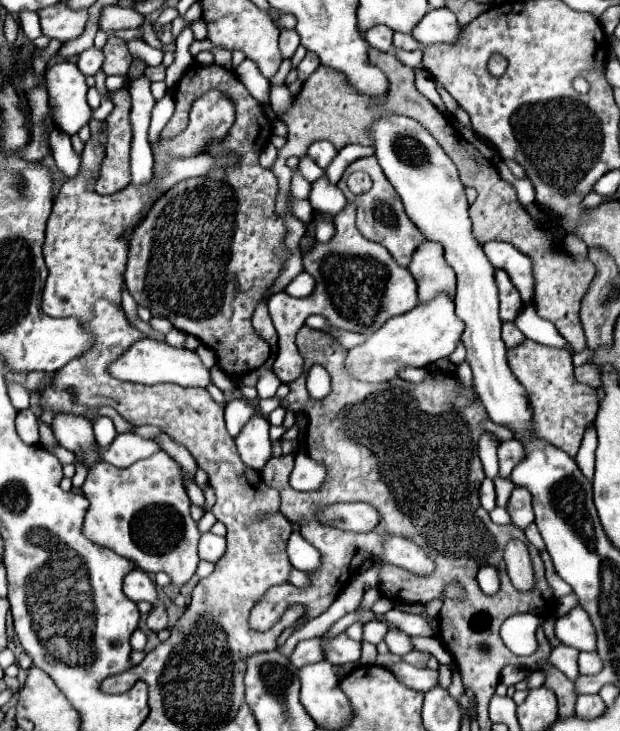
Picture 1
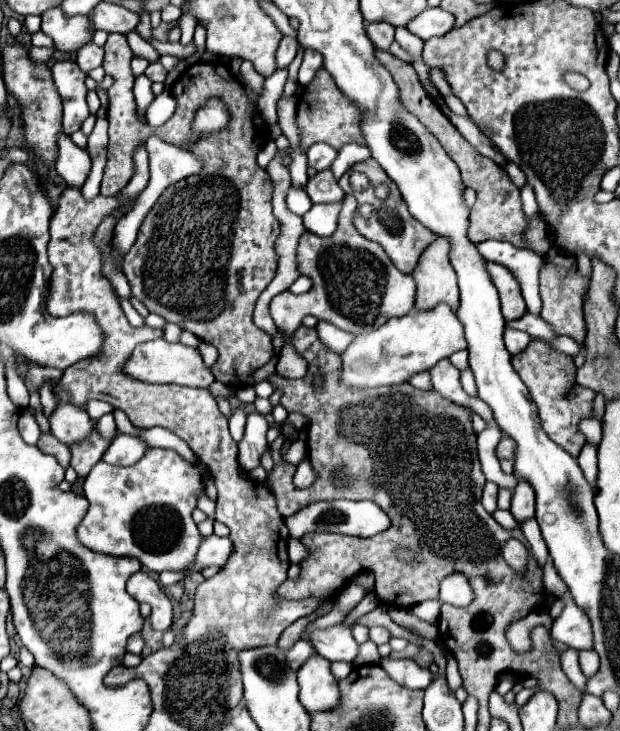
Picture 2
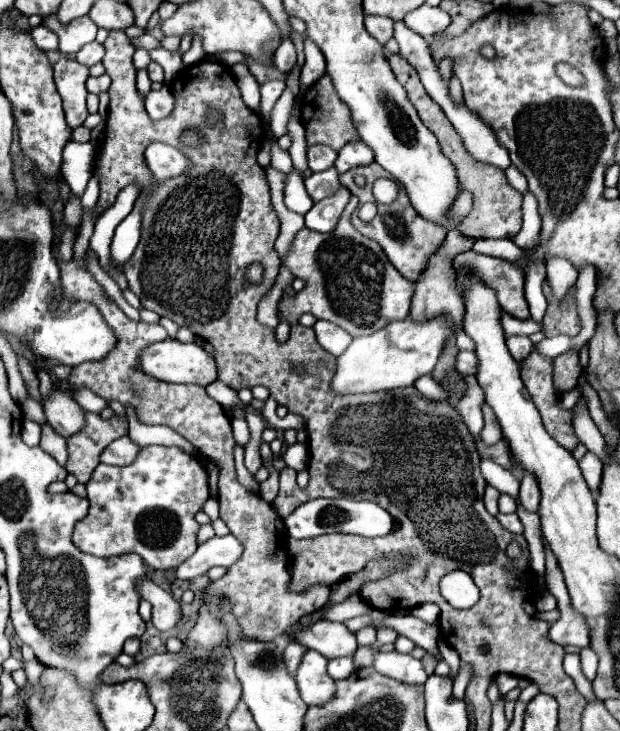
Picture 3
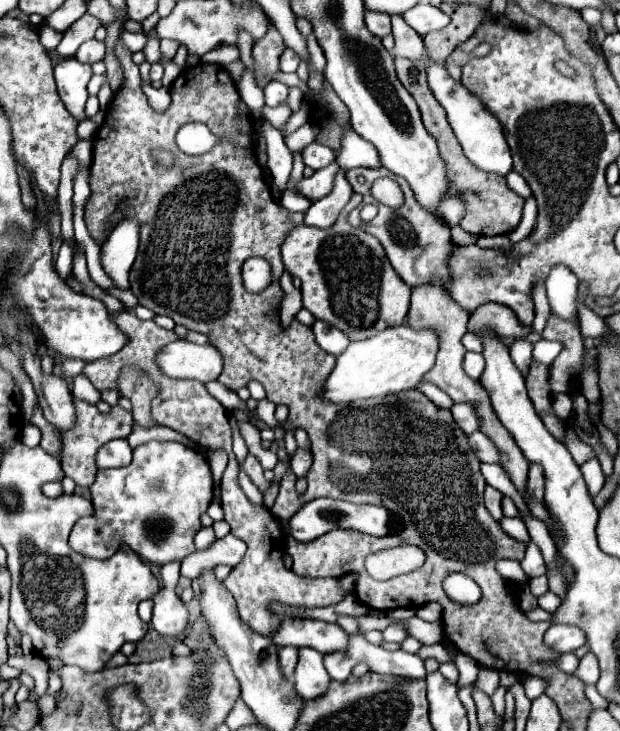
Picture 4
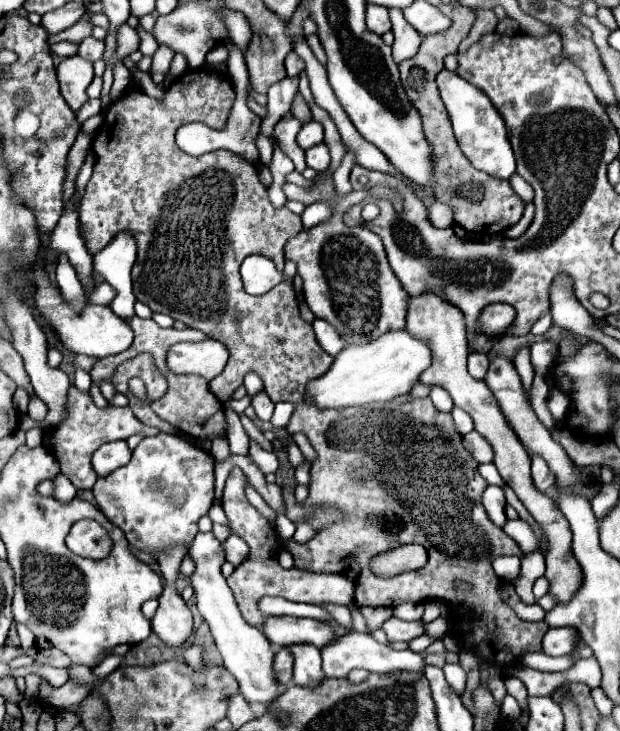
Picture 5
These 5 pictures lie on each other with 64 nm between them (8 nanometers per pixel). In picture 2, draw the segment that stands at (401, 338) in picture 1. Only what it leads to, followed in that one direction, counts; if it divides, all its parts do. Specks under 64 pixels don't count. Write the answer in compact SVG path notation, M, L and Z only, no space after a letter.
M438 304L432 310L412 310L366 336L358 336L342 354L342 378L344 384L354 388L402 384L408 382L408 376L430 370L438 360L450 358L464 348L464 326L448 304Z

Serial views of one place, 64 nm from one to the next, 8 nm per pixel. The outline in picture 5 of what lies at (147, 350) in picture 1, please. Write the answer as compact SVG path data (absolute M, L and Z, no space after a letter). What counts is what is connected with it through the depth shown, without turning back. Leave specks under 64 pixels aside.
M216 340L204 342L180 342L168 350L168 368L174 374L196 374L206 380L216 378L226 362L228 350Z

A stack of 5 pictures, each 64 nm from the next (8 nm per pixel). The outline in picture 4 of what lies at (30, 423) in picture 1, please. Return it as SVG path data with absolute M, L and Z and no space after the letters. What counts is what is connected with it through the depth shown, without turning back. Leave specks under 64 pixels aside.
M26 424L24 426L24 432L22 432L22 442L30 448L38 446L40 444L40 430L34 426L34 424Z

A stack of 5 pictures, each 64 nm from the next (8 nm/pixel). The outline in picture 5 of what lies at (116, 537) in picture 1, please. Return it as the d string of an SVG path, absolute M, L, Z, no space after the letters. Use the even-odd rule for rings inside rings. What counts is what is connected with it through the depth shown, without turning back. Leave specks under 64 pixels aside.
M160 432L144 438L132 452L132 460L126 466L98 478L92 492L100 512L126 534L126 540L136 550L148 552L150 556L168 552L174 546L184 546L188 550L198 534L198 520L208 512L214 500L214 460L208 452L190 444L188 440ZM80 520L72 526L66 538L66 546L78 556L100 560L110 554L112 540L106 528L96 520Z

